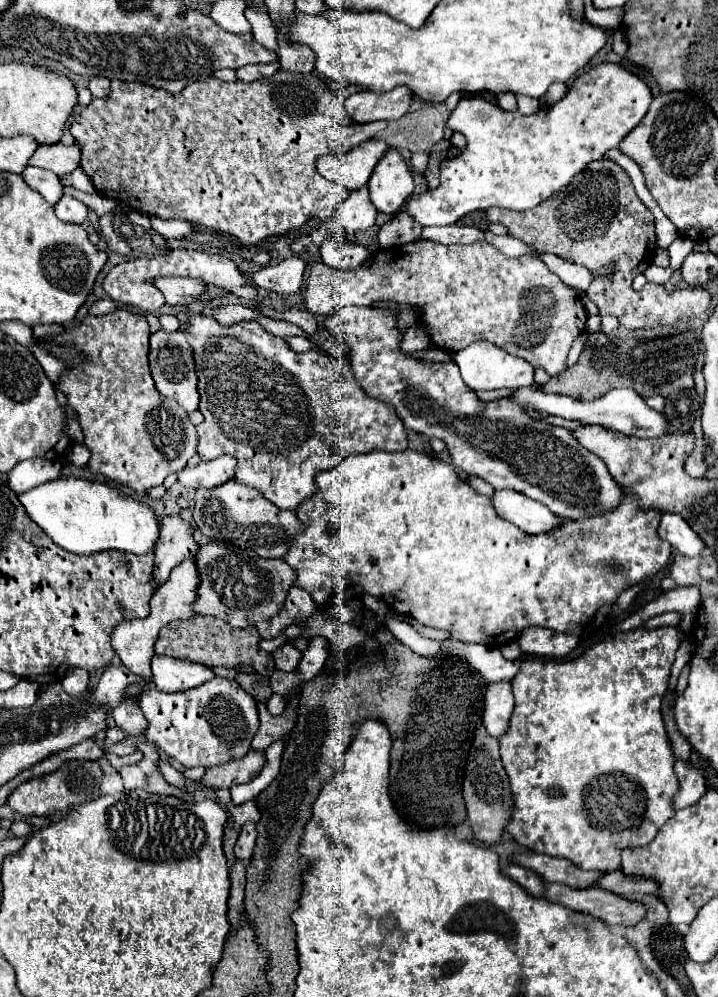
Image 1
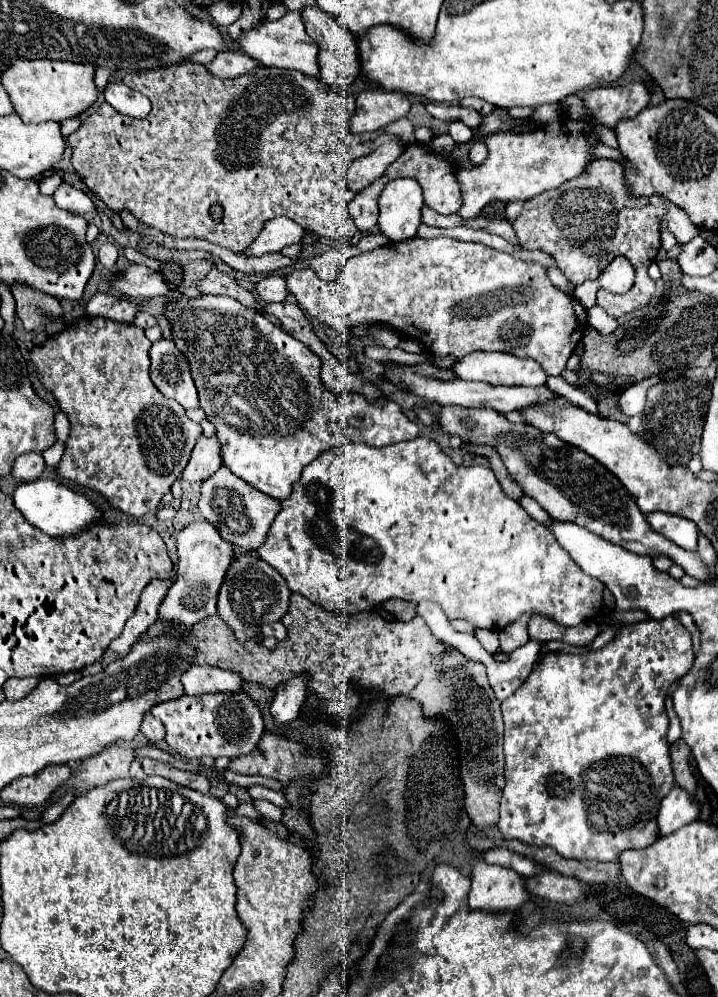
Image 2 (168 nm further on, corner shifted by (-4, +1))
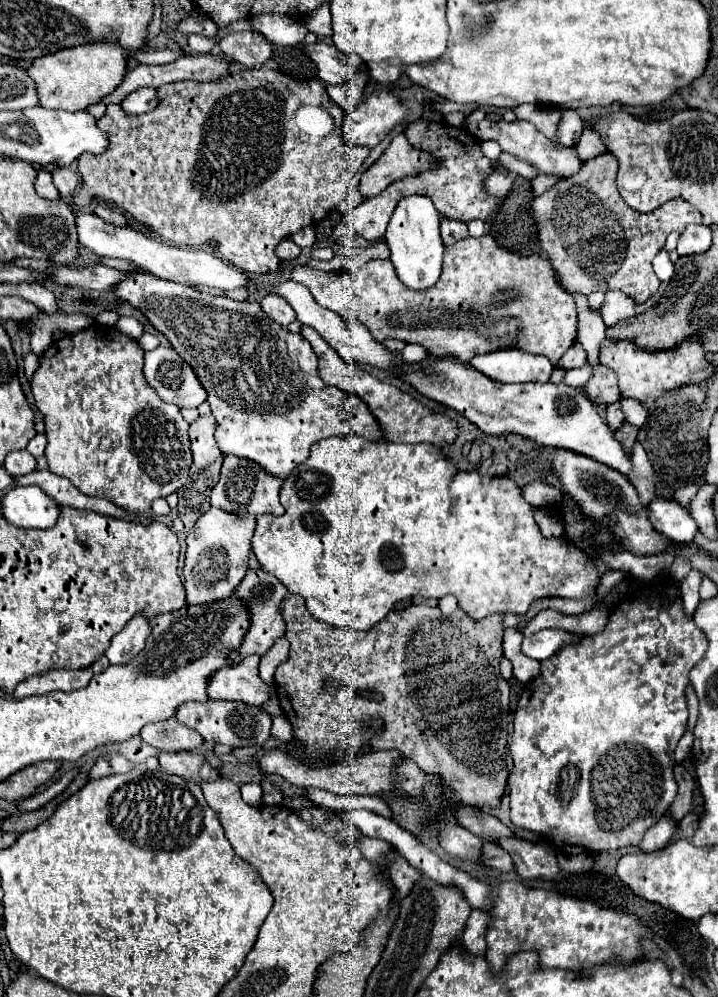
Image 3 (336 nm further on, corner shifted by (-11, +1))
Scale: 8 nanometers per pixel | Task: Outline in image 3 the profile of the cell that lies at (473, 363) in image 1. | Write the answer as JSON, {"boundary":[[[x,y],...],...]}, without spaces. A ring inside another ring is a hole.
{"boundary":[[[497,350],[475,356],[471,368],[497,382],[549,382],[553,366],[545,356],[521,350]]]}

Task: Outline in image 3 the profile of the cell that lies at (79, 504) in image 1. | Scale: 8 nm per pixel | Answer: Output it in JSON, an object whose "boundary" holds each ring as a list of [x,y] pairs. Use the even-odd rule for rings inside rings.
{"boundary":[[[17,486],[1,500],[3,516],[19,528],[53,528],[59,520],[59,504],[39,486]]]}

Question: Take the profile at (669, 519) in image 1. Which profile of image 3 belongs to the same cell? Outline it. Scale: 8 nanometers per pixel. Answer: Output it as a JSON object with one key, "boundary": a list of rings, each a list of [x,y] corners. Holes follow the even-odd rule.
{"boundary":[[[655,498],[649,504],[649,520],[653,528],[665,534],[671,542],[693,542],[699,532],[689,508],[667,498]]]}

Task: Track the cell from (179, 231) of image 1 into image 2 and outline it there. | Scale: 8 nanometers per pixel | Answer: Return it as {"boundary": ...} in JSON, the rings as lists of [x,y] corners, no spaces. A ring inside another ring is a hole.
{"boundary":[[[276,218],[264,224],[264,232],[254,240],[252,248],[246,250],[246,257],[260,256],[264,252],[280,252],[284,246],[300,242],[304,230],[290,218]]]}

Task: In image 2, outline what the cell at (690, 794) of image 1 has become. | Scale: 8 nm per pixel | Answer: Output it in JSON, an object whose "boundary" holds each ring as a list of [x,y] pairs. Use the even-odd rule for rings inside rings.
{"boundary":[[[674,786],[672,792],[662,800],[656,816],[660,836],[668,836],[678,828],[694,822],[698,816],[698,810],[700,810],[698,802],[690,800],[686,790],[682,790],[680,786]]]}

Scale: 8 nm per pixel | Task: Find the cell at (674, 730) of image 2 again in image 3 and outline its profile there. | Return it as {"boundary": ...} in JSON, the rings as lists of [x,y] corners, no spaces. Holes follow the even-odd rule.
{"boundary":[[[687,730],[685,736],[679,740],[679,744],[677,744],[677,748],[675,748],[675,762],[681,762],[681,760],[689,754],[691,744],[693,744],[693,732]]]}

